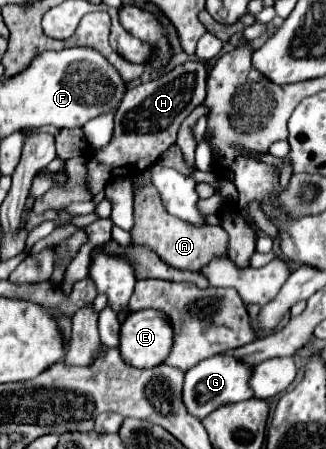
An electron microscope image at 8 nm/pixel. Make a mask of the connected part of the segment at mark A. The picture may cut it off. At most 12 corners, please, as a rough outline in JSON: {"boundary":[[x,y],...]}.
{"boundary":[[137,183],[133,243],[198,272],[225,255],[223,227],[197,227],[165,211]]}

